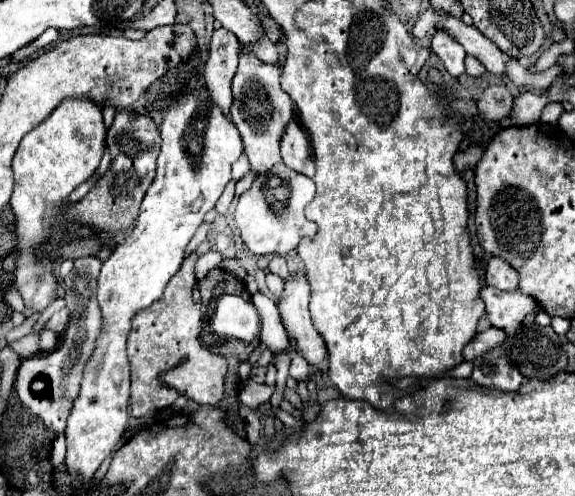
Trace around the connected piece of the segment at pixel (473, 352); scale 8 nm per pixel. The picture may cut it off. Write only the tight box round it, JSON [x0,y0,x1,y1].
[463,327,505,361]

